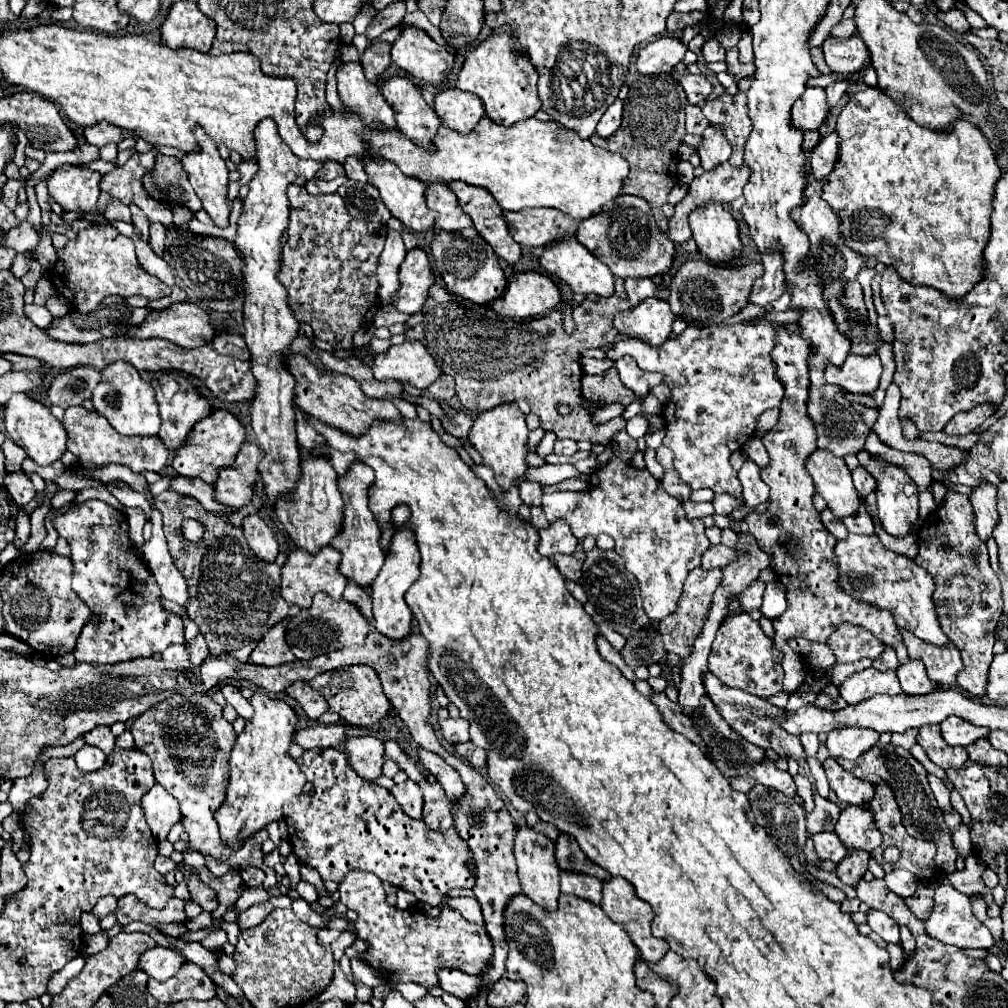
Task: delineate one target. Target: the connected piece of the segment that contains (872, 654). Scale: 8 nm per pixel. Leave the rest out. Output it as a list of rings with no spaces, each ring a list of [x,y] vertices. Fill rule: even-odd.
[[[842,624],[828,638],[828,646],[836,656],[836,664],[856,662],[860,658],[878,658],[882,654],[882,642],[860,626]]]

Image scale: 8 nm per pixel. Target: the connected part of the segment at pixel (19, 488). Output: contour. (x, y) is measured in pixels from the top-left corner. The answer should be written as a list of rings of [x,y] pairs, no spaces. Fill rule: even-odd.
[[[18,470],[18,472],[6,472],[4,486],[6,486],[6,490],[12,496],[12,500],[18,506],[26,506],[36,496],[36,490],[32,486],[32,480],[22,470]]]

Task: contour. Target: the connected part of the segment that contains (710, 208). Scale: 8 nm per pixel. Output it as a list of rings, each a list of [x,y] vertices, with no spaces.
[[[710,202],[690,216],[692,236],[700,254],[716,264],[726,264],[742,254],[738,224],[722,204]]]

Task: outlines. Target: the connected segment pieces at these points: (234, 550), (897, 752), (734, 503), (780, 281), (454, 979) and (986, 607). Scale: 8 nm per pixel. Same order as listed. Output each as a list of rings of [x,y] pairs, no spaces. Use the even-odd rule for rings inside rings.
[[[166,490],[156,496],[156,508],[164,516],[164,532],[172,560],[188,584],[188,616],[204,634],[210,654],[228,654],[240,662],[248,662],[252,648],[260,642],[268,628],[272,628],[278,620],[300,612],[280,596],[280,568],[276,564],[256,560],[244,540],[242,528],[228,524],[222,514],[206,512],[192,496]],[[184,518],[194,518],[206,526],[200,542],[192,544],[182,538],[180,526]]]
[[[876,742],[858,760],[840,760],[840,764],[860,780],[866,780],[870,784],[882,784],[882,782],[888,784],[894,792],[894,798],[896,798],[898,806],[900,806],[902,822],[904,822],[904,828],[908,830],[908,834],[912,838],[930,840],[930,842],[936,844],[936,848],[938,848],[938,852],[936,852],[936,870],[942,876],[950,876],[952,872],[956,872],[958,854],[952,846],[952,838],[950,838],[950,830],[944,822],[944,814],[942,814],[942,810],[940,810],[932,790],[930,790],[928,772],[906,748]]]
[[[722,494],[722,496],[716,496],[714,498],[714,512],[716,514],[732,514],[734,510],[738,510],[738,508],[742,508],[744,506],[744,502],[740,500],[736,500],[734,496],[730,496],[730,494]]]
[[[762,252],[760,254],[764,274],[760,278],[762,288],[752,288],[750,302],[758,306],[768,306],[774,300],[778,300],[786,288],[786,276],[784,276],[784,256],[780,252]]]
[[[444,970],[444,972],[440,972],[440,986],[442,986],[446,992],[454,994],[456,998],[468,1000],[468,998],[478,996],[478,994],[484,990],[486,982],[484,982],[484,978],[480,978],[480,976],[468,976],[468,974],[464,974],[464,972]]]
[[[948,490],[940,506],[924,520],[918,530],[918,556],[914,562],[926,568],[934,582],[934,606],[942,632],[960,648],[964,668],[956,684],[974,696],[986,694],[986,674],[994,658],[992,628],[1002,616],[1002,590],[996,572],[990,566],[988,548],[976,534],[972,506],[960,492]]]

